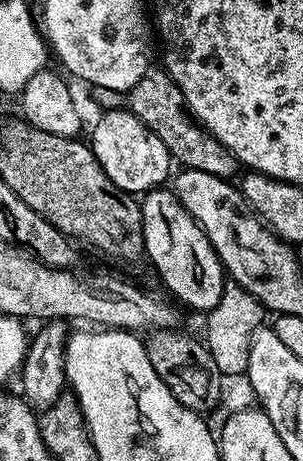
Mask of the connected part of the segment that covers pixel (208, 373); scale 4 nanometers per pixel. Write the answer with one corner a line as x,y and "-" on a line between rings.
156,330
148,333
145,345
149,352
149,364
153,364
157,376
165,380
169,392
173,392
173,396
186,410
207,416
220,405
220,372
206,345
198,337
190,338
183,333
174,330

